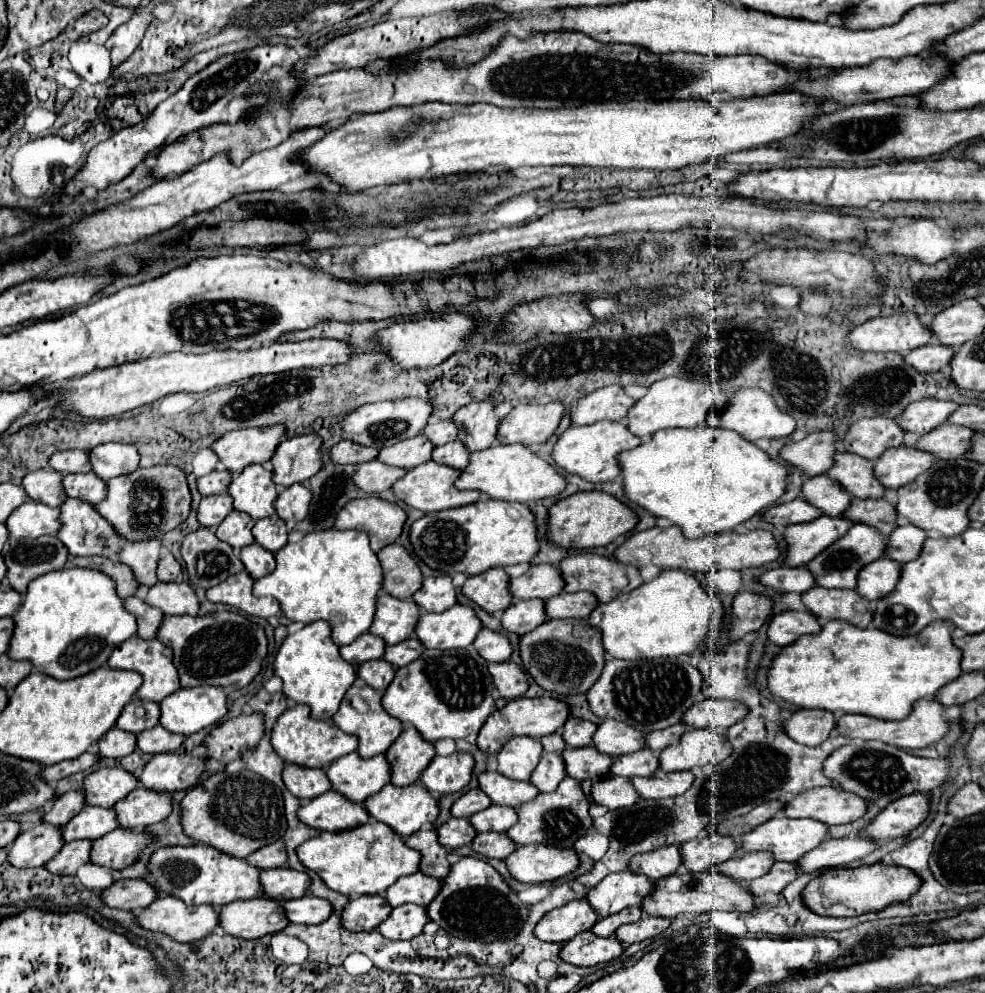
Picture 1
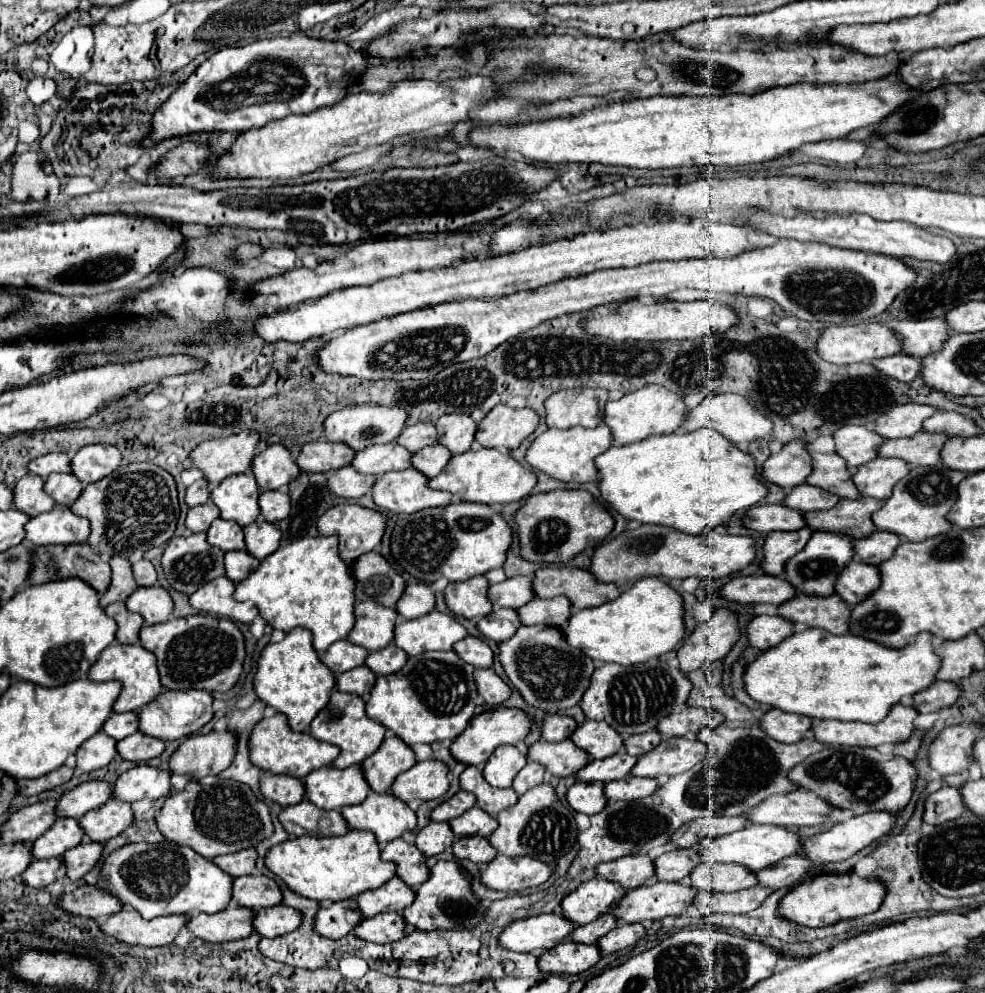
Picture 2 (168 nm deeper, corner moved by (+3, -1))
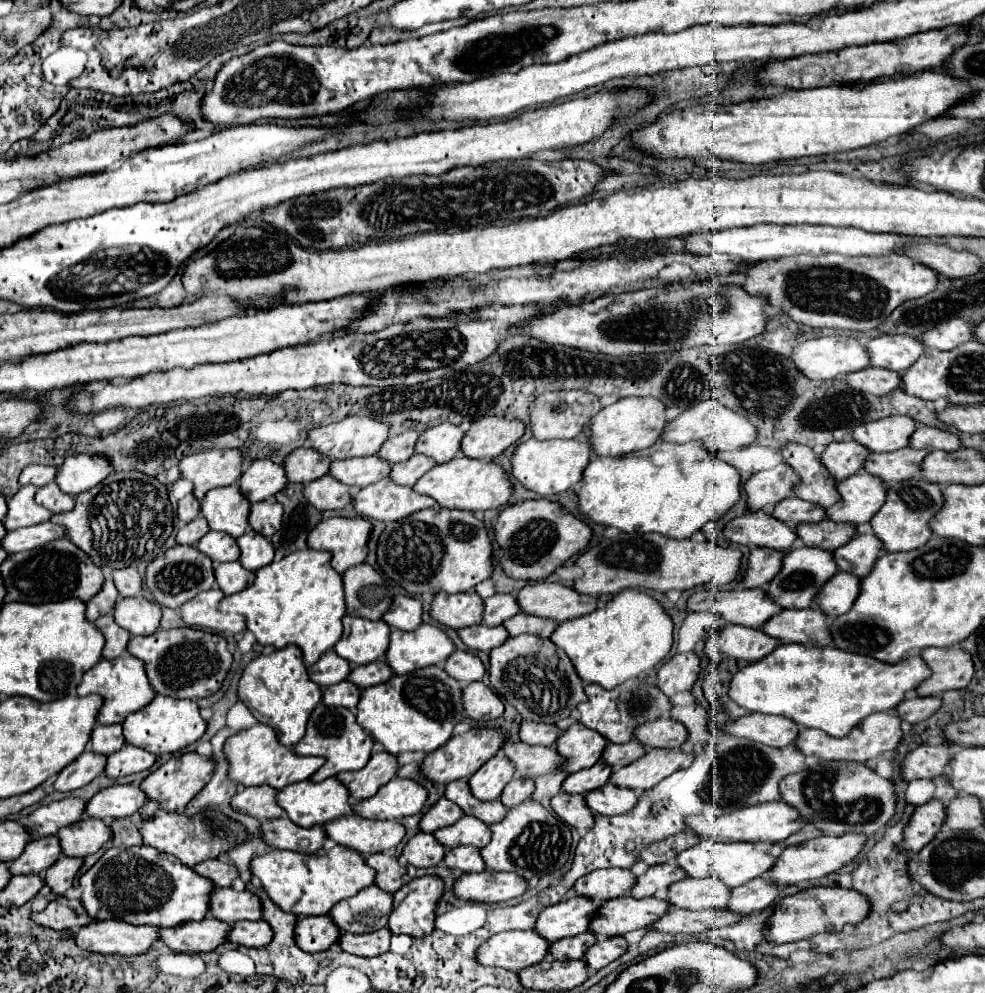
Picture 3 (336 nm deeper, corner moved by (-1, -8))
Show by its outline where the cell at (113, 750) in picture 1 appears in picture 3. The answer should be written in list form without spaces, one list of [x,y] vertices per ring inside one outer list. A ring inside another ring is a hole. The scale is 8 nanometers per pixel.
[[[88,750],[82,752],[82,756],[76,758],[72,764],[68,764],[64,772],[58,772],[54,790],[70,792],[70,790],[86,786],[98,774],[104,772],[104,764],[106,764],[106,756],[96,756],[94,752],[88,752]]]

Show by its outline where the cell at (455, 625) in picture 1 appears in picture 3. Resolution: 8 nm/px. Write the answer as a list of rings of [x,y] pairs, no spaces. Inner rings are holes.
[[[420,624],[412,632],[390,632],[386,662],[394,674],[408,674],[426,666],[444,664],[452,650],[454,644],[440,628]]]

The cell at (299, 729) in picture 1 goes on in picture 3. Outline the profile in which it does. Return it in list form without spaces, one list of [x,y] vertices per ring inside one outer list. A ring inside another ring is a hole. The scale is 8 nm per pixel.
[[[254,724],[248,730],[242,730],[234,736],[230,736],[224,744],[224,756],[228,760],[228,778],[240,786],[270,786],[270,788],[286,788],[290,784],[308,780],[312,772],[316,772],[324,758],[312,758],[312,756],[296,756],[292,748],[284,748],[282,744],[276,744],[276,734],[266,724]]]

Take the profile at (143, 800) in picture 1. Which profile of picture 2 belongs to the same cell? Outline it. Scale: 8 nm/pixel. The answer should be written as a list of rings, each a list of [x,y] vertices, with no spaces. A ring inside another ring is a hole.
[[[110,799],[102,807],[88,811],[80,819],[80,825],[92,841],[104,843],[104,841],[124,833],[132,825],[132,821],[134,821],[132,805],[126,801]]]

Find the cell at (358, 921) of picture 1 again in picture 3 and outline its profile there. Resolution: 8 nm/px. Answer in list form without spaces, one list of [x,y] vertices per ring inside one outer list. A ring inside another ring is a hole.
[[[304,916],[296,920],[294,940],[304,952],[322,952],[336,944],[340,932],[332,928],[332,920],[328,916]]]

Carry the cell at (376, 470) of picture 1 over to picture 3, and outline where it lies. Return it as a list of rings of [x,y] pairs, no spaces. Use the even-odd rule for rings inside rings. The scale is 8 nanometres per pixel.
[[[328,474],[306,484],[302,494],[304,494],[304,500],[314,508],[318,508],[320,512],[338,510],[352,502],[350,488],[344,488],[344,484],[340,484],[338,480],[332,480],[332,476]]]

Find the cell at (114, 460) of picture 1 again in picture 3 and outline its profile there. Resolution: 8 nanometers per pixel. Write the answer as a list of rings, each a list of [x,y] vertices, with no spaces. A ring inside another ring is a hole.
[[[72,454],[64,458],[64,464],[58,468],[54,482],[64,494],[76,496],[100,484],[100,480],[104,480],[112,472],[112,466],[102,456]]]

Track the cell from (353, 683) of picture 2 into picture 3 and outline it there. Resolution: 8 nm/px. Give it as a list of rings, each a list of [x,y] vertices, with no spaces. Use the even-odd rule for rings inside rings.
[[[346,680],[322,690],[322,704],[326,706],[344,706],[354,710],[356,700],[360,700],[360,690],[354,684],[346,684]]]

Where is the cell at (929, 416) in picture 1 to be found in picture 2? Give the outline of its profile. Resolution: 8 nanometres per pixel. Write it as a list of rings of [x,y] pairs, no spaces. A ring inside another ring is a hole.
[[[904,403],[894,405],[888,413],[884,413],[878,419],[878,435],[886,439],[898,439],[898,437],[912,437],[918,431],[922,431],[924,419],[932,417],[936,413],[930,405],[920,403]]]

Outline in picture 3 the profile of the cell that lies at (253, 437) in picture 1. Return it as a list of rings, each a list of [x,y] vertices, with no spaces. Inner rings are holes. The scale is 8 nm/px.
[[[208,450],[184,456],[178,464],[182,478],[194,484],[192,494],[202,500],[212,488],[232,486],[242,474],[240,450]]]

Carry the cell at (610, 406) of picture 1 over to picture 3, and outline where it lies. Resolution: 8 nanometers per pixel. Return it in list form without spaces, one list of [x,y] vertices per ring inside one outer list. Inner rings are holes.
[[[558,390],[558,392],[544,392],[536,396],[530,406],[530,428],[536,440],[550,440],[550,438],[574,438],[582,426],[600,410],[600,402],[596,396],[584,390]]]

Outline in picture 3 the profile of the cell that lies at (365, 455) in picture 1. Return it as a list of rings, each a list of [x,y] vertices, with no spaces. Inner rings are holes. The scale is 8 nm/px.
[[[296,448],[286,456],[282,466],[286,470],[288,482],[308,484],[328,472],[328,462],[330,458],[312,452],[312,448]]]

